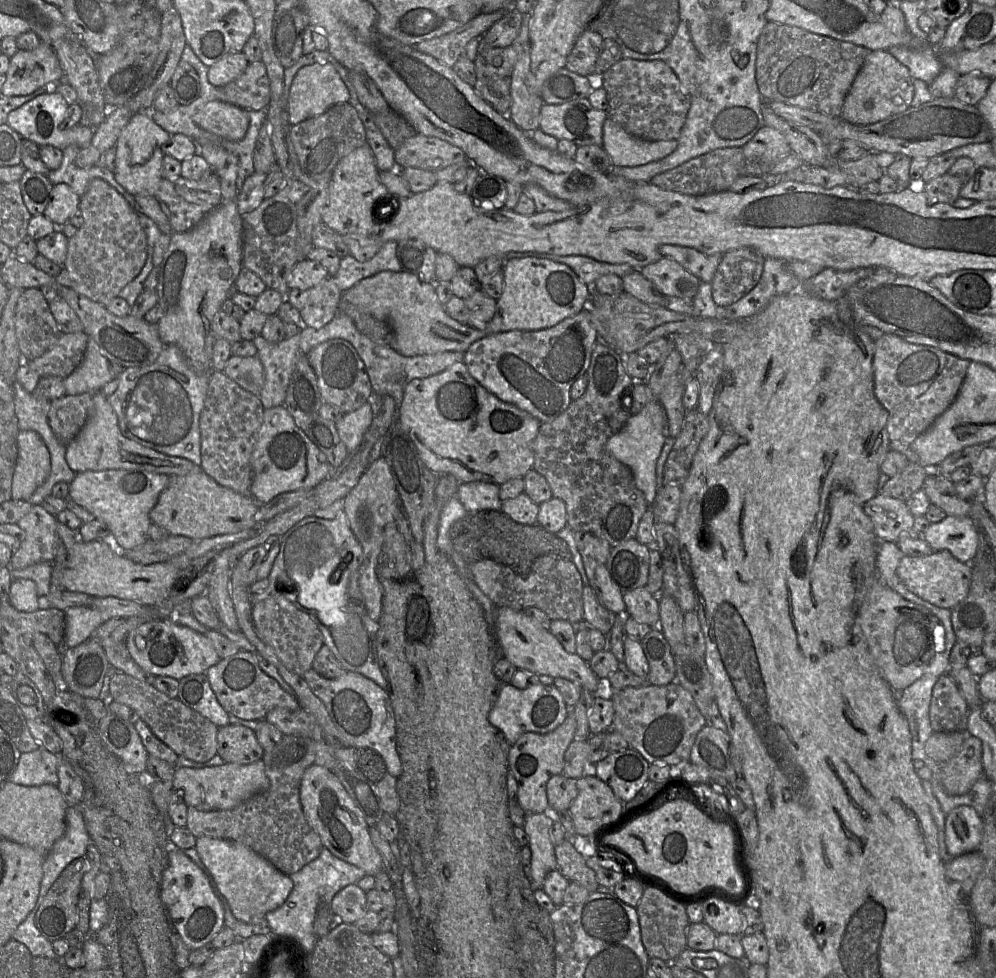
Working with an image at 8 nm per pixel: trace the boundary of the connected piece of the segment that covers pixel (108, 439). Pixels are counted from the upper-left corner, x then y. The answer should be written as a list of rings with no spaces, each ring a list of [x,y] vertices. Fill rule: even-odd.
[[[101,392],[93,393],[90,415],[79,433],[67,444],[65,459],[75,473],[109,469],[143,469],[166,475],[189,475],[203,471],[192,461],[170,456],[126,438],[120,431],[115,411]]]

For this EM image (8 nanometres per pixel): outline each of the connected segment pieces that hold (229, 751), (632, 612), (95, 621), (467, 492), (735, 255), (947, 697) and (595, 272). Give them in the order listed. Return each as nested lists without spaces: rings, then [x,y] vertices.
[[[238,724],[219,727],[217,755],[227,763],[251,764],[262,760],[264,750],[255,731]]]
[[[640,587],[624,592],[623,600],[626,607],[626,615],[637,622],[648,624],[651,627],[659,623],[658,595],[652,594],[647,587]]]
[[[90,606],[70,607],[64,613],[66,647],[77,646],[92,638],[97,628],[105,623],[101,613]]]
[[[482,481],[460,483],[456,496],[466,511],[501,510],[500,486]]]
[[[749,247],[723,254],[711,282],[716,305],[724,308],[750,292],[762,276],[764,262],[765,257]]]
[[[941,675],[936,681],[929,706],[929,718],[934,732],[966,733],[969,707],[954,681]]]
[[[509,252],[505,255],[505,261],[514,258],[525,257],[545,258],[555,262],[563,263],[570,267],[576,273],[580,281],[589,287],[593,287],[597,279],[603,275],[615,274],[623,277],[635,270],[633,267],[625,263],[611,264],[607,262],[600,262],[586,256],[558,256],[539,252]]]

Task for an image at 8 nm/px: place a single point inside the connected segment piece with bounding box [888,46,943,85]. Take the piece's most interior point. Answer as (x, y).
(924, 65)

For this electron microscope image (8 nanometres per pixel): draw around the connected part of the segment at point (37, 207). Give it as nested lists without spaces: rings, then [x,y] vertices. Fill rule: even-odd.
[[[26,170],[19,180],[23,202],[31,216],[44,215],[54,184],[42,174]]]

